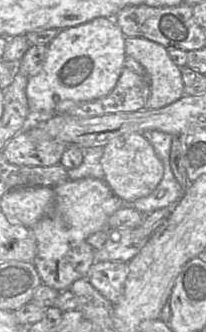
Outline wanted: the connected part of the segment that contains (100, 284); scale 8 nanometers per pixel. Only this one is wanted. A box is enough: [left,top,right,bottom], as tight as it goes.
[87,261,128,305]

